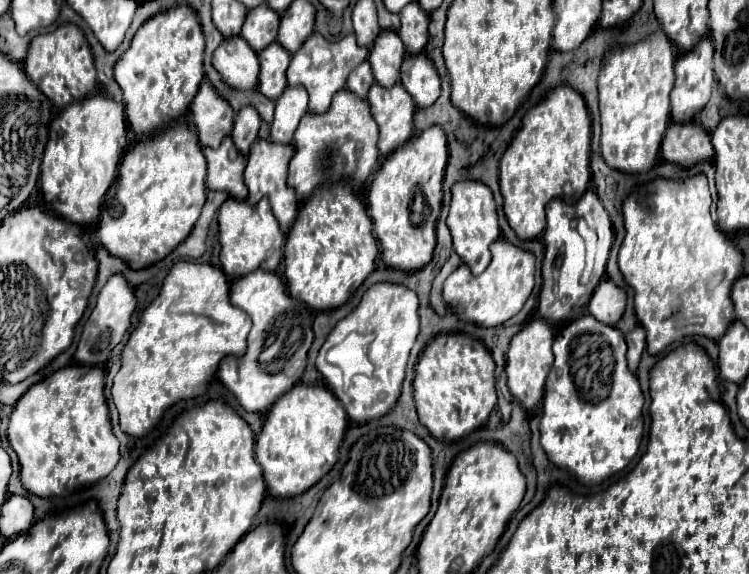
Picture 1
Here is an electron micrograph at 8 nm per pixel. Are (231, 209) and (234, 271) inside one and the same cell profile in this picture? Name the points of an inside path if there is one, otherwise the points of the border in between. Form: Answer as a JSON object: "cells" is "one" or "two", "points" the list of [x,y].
{"cells":"one","points":[[231,270]]}

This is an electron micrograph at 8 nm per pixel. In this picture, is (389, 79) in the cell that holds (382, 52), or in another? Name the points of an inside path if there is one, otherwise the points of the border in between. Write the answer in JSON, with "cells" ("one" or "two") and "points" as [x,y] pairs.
{"cells":"one","points":[[377,66]]}

